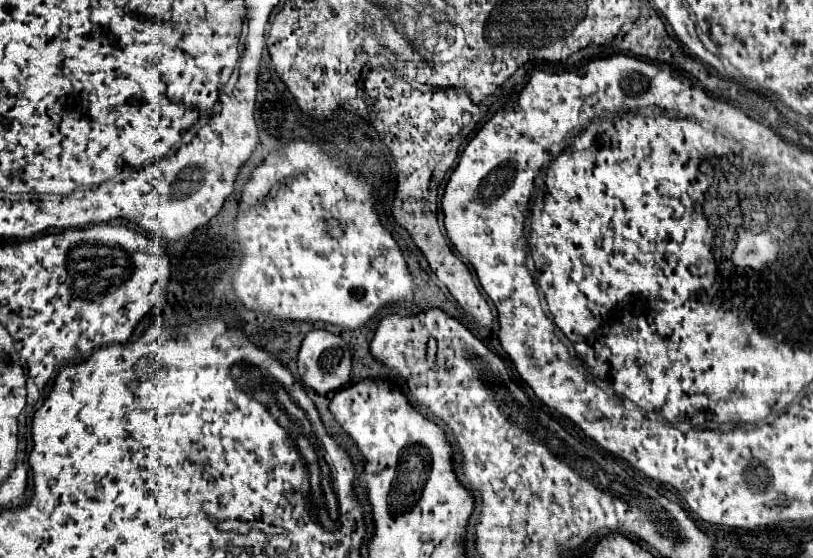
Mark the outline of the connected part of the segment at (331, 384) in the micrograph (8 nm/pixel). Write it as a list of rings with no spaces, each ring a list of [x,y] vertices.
[[[316,329],[316,331],[310,331],[302,341],[302,347],[298,353],[298,375],[300,375],[300,381],[306,387],[314,389],[318,395],[328,395],[330,391],[340,389],[350,377],[350,367],[352,367],[352,357],[350,357],[348,345],[340,337],[324,329]]]

